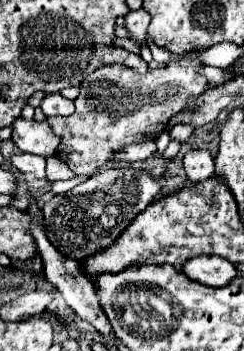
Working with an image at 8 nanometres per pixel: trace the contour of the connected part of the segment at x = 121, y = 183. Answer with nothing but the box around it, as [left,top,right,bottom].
[44,169,160,261]

